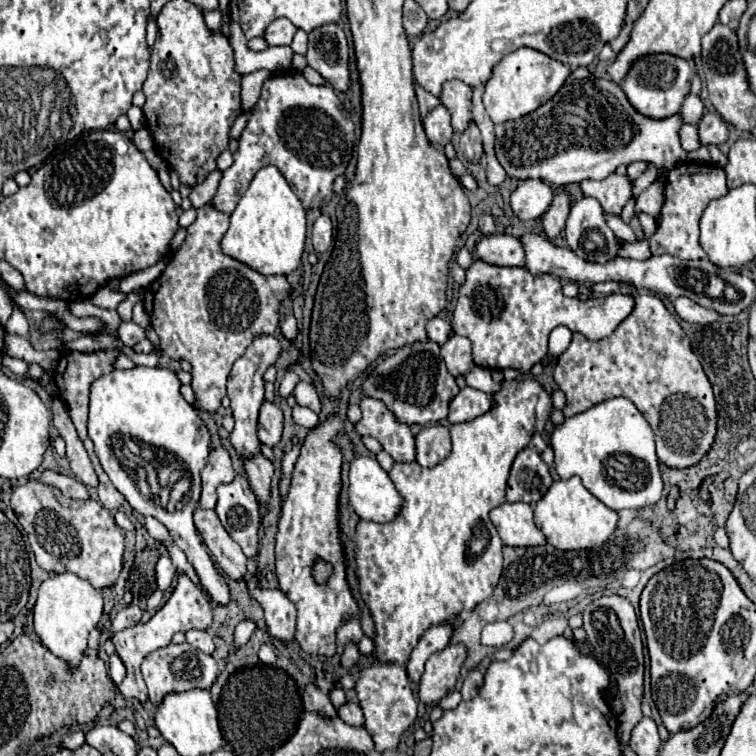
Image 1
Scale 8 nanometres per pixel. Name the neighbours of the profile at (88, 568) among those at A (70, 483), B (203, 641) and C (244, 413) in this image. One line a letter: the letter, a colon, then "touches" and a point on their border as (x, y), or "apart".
A: touches (48, 484)
B: apart
C: apart

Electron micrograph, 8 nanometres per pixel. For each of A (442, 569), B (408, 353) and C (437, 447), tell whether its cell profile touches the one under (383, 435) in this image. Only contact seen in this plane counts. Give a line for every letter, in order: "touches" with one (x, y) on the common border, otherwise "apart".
A: touches (405, 461)
B: touches (390, 411)
C: touches (414, 447)

